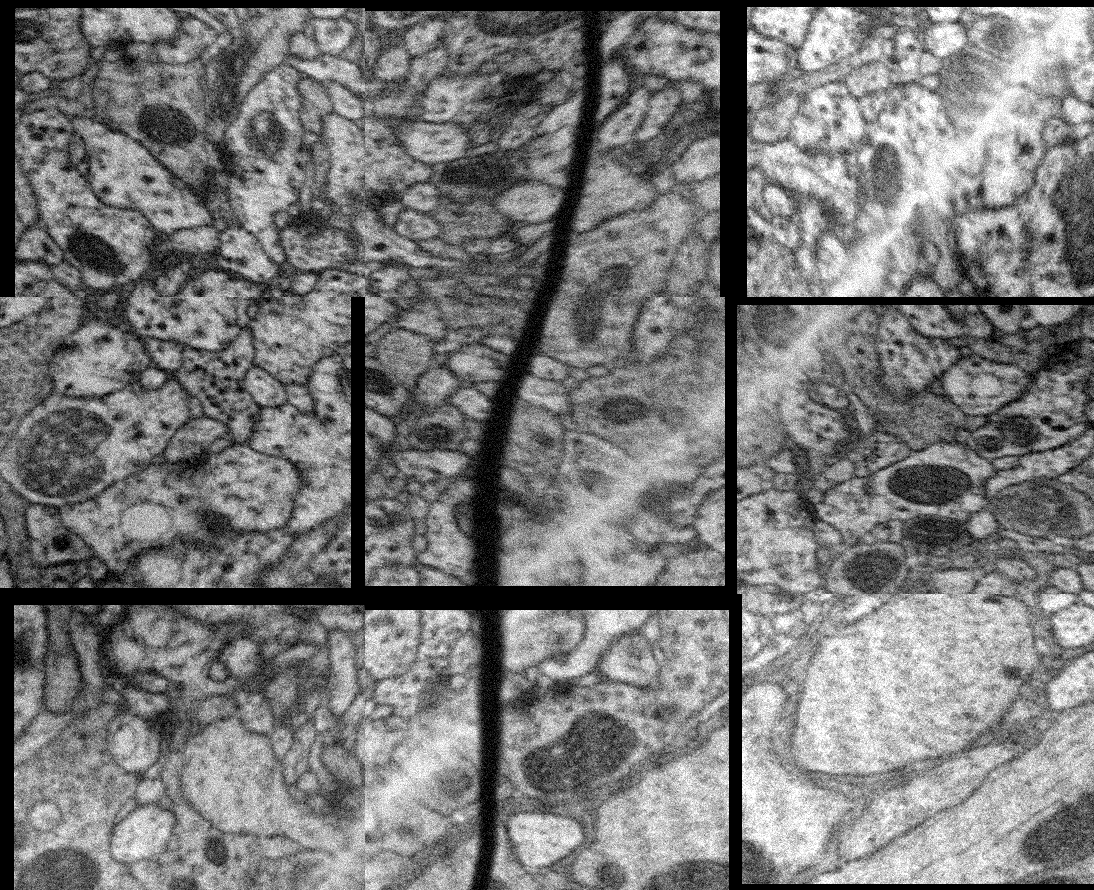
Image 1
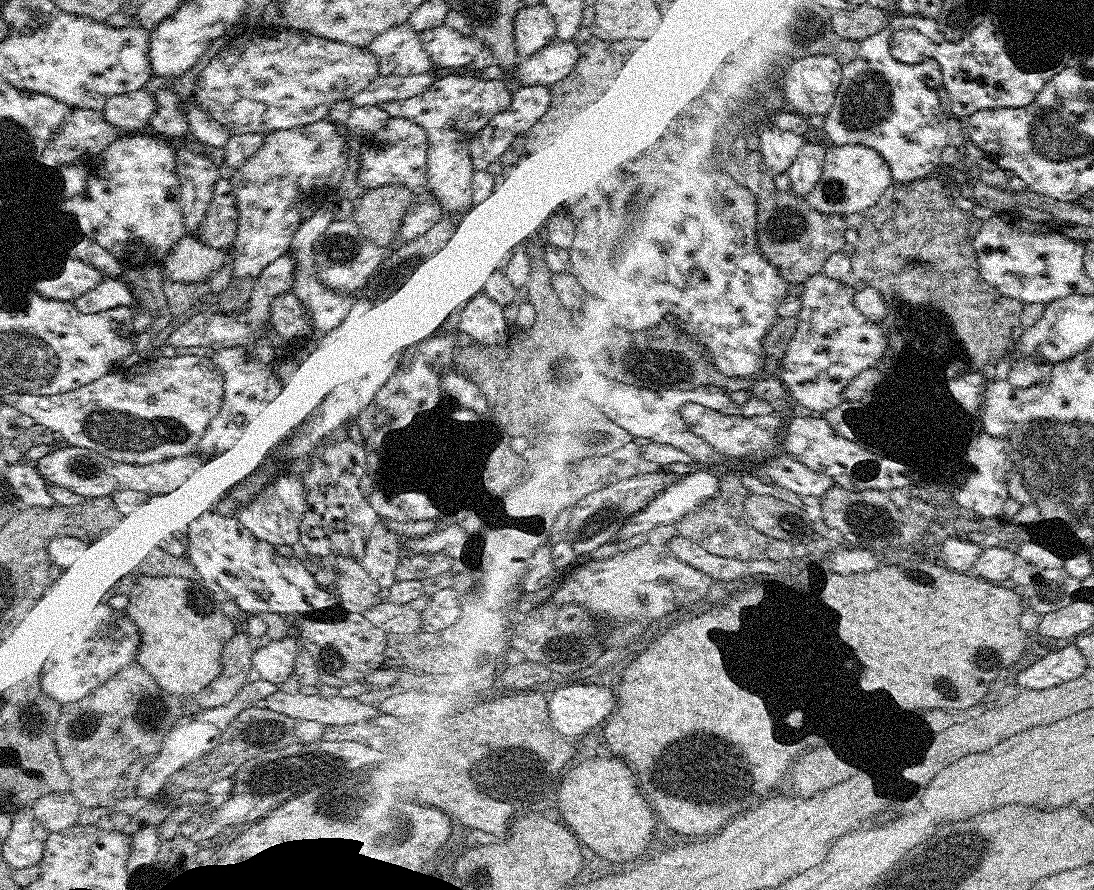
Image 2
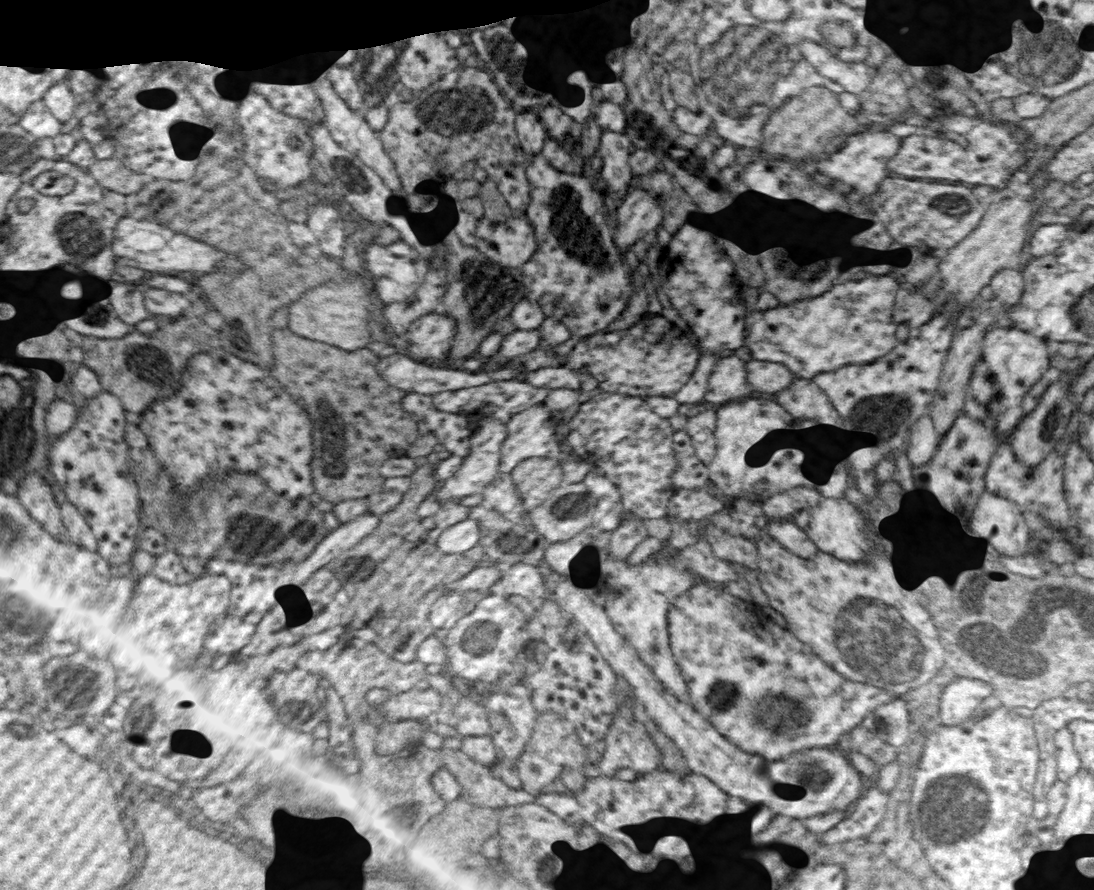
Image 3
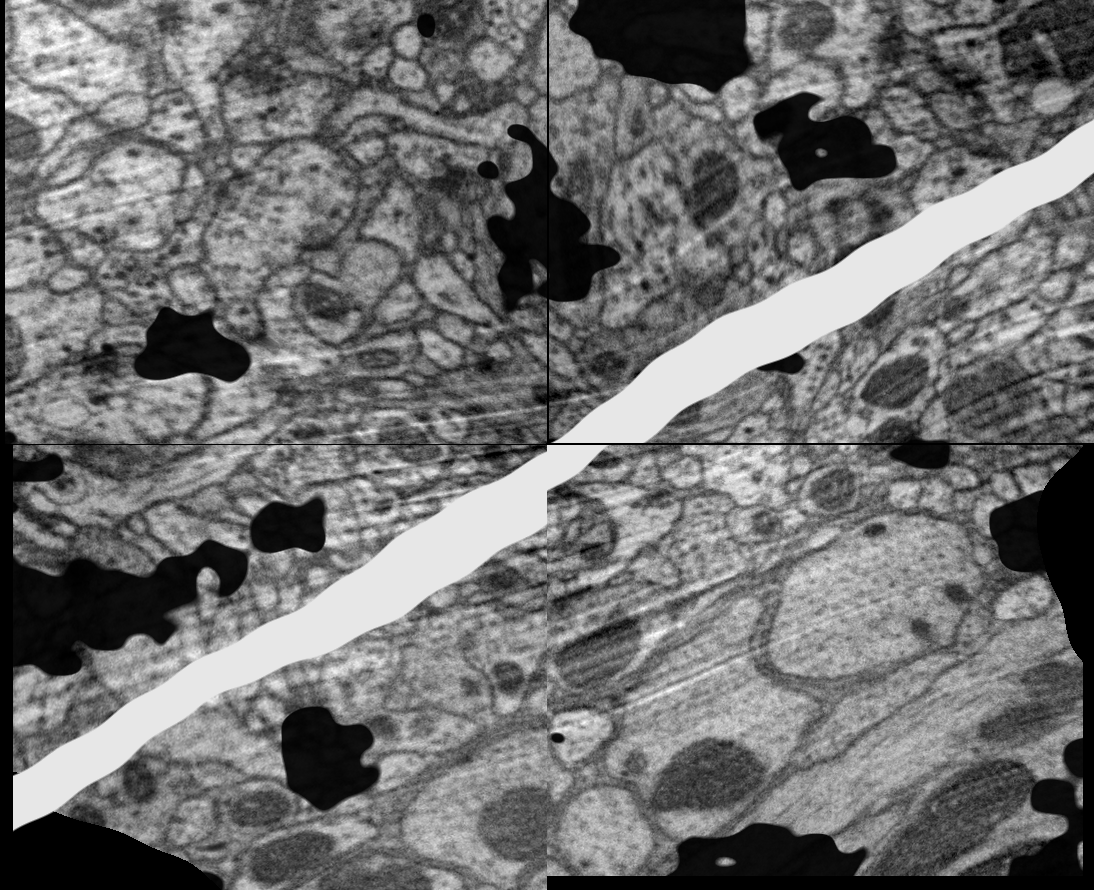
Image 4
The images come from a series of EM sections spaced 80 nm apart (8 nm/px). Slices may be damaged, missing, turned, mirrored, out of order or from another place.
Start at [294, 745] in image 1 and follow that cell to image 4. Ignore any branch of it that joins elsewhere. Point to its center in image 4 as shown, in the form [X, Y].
[223, 637]

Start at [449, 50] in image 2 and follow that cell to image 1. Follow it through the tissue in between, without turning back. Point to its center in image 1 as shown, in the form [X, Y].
[414, 226]

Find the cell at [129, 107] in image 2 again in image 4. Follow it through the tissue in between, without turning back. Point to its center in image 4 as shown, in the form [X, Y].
[130, 111]

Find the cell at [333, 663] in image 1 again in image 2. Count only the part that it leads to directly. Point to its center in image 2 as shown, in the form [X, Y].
[274, 520]

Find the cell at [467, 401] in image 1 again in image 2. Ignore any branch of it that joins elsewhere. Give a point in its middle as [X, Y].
[480, 318]

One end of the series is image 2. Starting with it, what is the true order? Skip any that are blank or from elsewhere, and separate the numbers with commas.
2, 3, 4, 1

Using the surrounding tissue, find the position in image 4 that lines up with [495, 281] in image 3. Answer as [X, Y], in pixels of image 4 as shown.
[445, 10]

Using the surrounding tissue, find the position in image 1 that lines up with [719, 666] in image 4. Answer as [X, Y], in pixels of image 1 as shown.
[723, 787]

